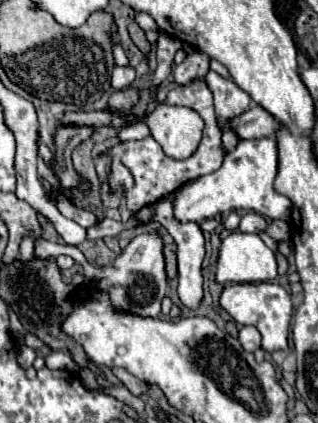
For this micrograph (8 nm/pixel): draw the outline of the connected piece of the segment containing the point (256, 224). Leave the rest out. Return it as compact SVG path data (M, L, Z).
M248 212L242 222L240 222L240 232L246 232L246 234L260 234L260 232L266 232L268 224L264 220L264 216L256 214L256 212Z

